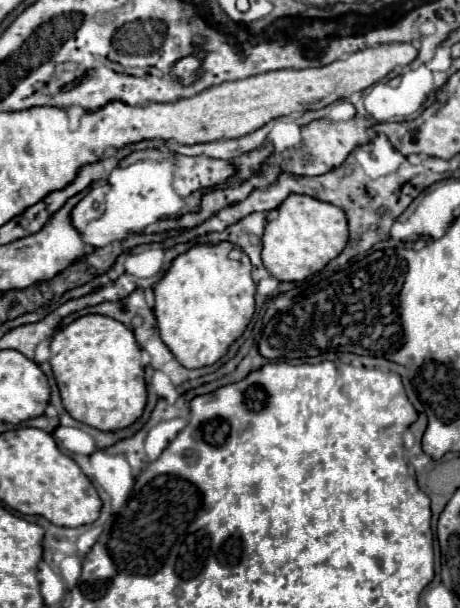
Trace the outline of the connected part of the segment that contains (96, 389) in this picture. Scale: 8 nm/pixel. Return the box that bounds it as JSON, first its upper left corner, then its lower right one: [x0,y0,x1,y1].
[51,314,147,430]

